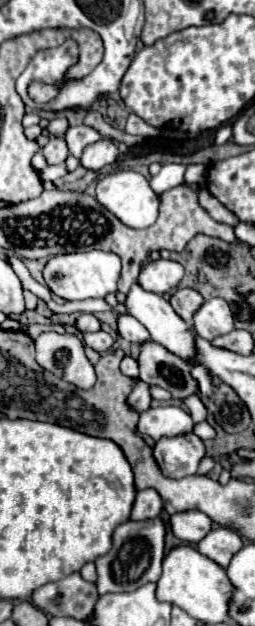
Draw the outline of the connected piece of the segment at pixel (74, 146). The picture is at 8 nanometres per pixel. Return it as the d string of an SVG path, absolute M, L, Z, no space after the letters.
M80 124L80 126L70 126L64 138L66 138L66 142L68 142L70 154L72 154L74 158L78 158L78 160L80 160L80 156L82 156L82 152L84 152L84 148L86 148L88 144L98 142L102 136L100 136L100 132L98 132L98 130L90 128L90 126Z

